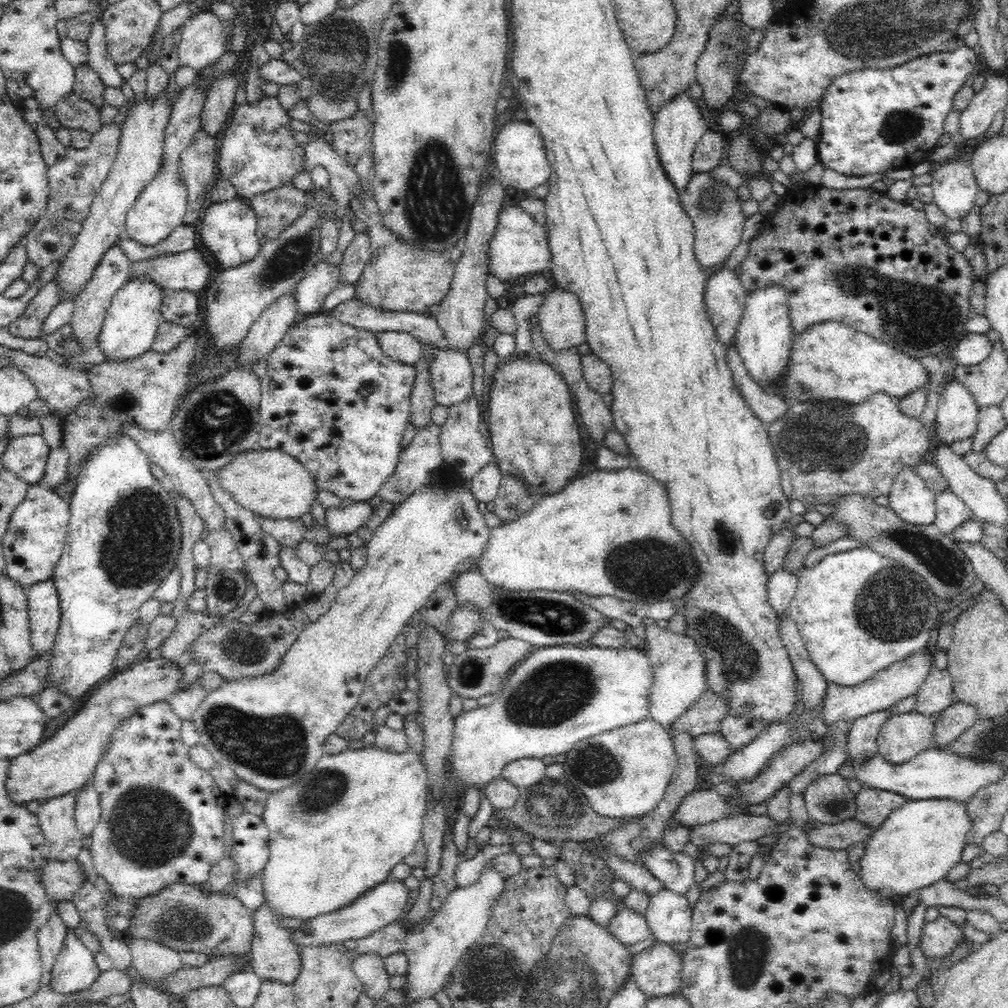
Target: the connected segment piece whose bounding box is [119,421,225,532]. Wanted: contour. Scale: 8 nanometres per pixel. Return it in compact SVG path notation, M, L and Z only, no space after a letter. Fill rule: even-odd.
M122 421L119 427L120 432L136 440L141 450L152 463L160 465L164 471L166 471L166 476L171 478L174 482L175 490L186 495L186 497L192 501L194 507L198 509L200 517L204 519L204 527L209 528L209 532L212 529L217 529L220 525L224 525L224 513L218 504L216 504L214 497L210 494L209 486L205 483L202 472L182 455L182 450L176 442L176 437L169 429L165 431L152 431L140 427L140 424L136 424L132 421Z

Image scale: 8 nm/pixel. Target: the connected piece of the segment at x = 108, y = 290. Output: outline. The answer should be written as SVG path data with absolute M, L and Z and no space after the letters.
M120 241L114 242L107 251L100 257L92 276L84 283L84 286L77 292L76 306L74 308L74 315L71 319L71 324L76 335L76 343L84 347L83 354L74 356L73 358L67 356L67 360L71 363L66 366L71 370L87 370L90 366L103 364L109 359L102 353L100 347L96 347L96 336L99 336L103 321L105 320L106 309L111 303L113 294L128 280L130 277L130 266L133 262L125 255L124 249L120 247Z

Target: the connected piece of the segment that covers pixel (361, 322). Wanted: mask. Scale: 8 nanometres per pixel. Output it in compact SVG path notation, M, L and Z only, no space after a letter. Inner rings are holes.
M360 297L353 298L352 300L341 302L337 304L331 311L330 315L336 318L343 324L348 324L354 328L364 328L377 334L387 331L402 331L412 334L414 337L421 340L423 345L432 344L433 346L440 346L444 333L440 330L440 326L434 318L433 313L417 313L408 311L394 311L376 307Z

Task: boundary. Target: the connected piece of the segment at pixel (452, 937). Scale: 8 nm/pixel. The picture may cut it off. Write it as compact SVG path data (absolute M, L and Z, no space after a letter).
M487 863L474 884L457 886L450 892L422 933L409 934L402 950L408 957L406 987L410 989L410 1002L407 1004L434 995L440 986L444 986L445 976L455 967L460 956L477 942L488 926L492 916L492 904L504 892L505 883L505 877L497 872L492 864Z

